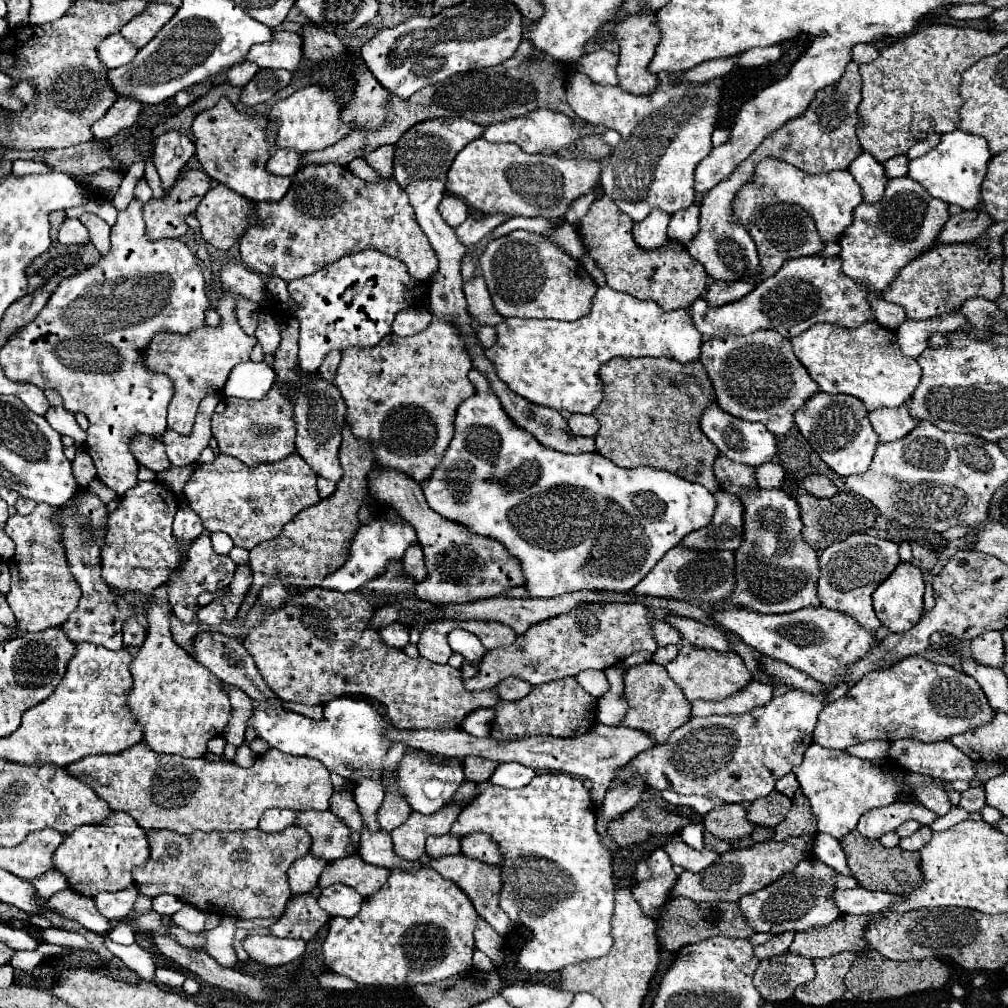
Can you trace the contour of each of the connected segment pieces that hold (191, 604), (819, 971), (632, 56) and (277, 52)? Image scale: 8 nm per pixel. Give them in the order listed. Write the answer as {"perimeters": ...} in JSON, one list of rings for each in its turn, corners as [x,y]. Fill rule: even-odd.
{"perimeters":[[[[203,533],[189,549],[189,559],[185,561],[185,565],[175,573],[175,579],[169,583],[169,603],[171,603],[171,611],[173,615],[181,621],[181,623],[191,623],[197,611],[197,597],[203,591],[219,591],[225,589],[235,573],[237,565],[233,565],[231,557],[221,557],[213,551],[211,547],[211,539],[207,533]]],[[[843,951],[829,959],[815,959],[815,979],[801,985],[795,991],[795,999],[805,1005],[825,1007],[833,1001],[839,1001],[847,987],[843,985],[843,977],[849,971],[851,963],[855,959],[855,953]]],[[[645,9],[645,11],[639,11],[639,13],[621,15],[615,21],[613,37],[617,39],[617,43],[621,47],[619,67],[617,67],[617,75],[619,75],[621,87],[625,91],[629,91],[629,93],[635,93],[635,95],[647,95],[647,93],[651,93],[657,87],[657,83],[659,83],[659,79],[653,77],[647,71],[647,65],[653,59],[655,47],[657,47],[659,37],[661,37],[661,31],[657,27],[657,15],[655,15],[655,11],[653,9]]],[[[273,31],[273,41],[265,45],[253,45],[245,55],[245,61],[253,61],[259,67],[295,71],[303,55],[301,37],[291,31]]]]}

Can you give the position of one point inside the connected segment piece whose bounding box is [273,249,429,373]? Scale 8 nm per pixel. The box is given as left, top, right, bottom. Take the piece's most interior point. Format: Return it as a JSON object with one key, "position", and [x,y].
{"position":[353,301]}

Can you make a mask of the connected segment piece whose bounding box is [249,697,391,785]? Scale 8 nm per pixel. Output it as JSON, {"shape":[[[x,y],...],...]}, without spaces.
{"shape":[[[339,697],[325,705],[325,719],[313,721],[309,717],[283,711],[281,707],[267,707],[263,703],[257,705],[255,713],[249,719],[249,725],[255,727],[257,737],[263,739],[269,747],[275,747],[283,753],[291,755],[307,755],[319,759],[329,771],[341,775],[347,781],[359,783],[363,779],[375,779],[377,783],[387,783],[383,777],[381,761],[389,741],[383,737],[387,721],[365,701],[353,697]]]}

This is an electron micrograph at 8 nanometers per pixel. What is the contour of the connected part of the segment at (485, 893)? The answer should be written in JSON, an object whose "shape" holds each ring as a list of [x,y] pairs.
{"shape":[[[451,855],[451,857],[441,857],[441,859],[427,859],[427,865],[433,867],[435,871],[439,871],[443,877],[451,879],[453,883],[461,885],[461,889],[469,895],[469,899],[473,901],[477,913],[499,933],[505,935],[511,929],[511,921],[507,917],[507,913],[499,907],[499,895],[503,889],[503,879],[501,879],[501,867],[499,865],[489,865],[489,863],[481,863],[475,859],[469,859],[465,855]]]}

